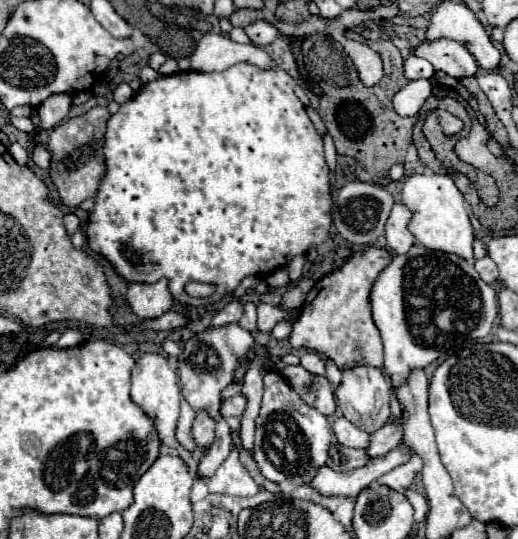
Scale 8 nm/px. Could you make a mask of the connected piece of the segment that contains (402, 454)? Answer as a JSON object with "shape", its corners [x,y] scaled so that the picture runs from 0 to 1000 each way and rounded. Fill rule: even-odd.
{"shape":[[[764,827],[741,846],[714,850],[714,857],[699,868],[672,876],[645,876],[641,868],[618,868],[602,902],[614,905],[625,920],[691,920],[695,909],[714,902],[730,883],[761,872],[772,861],[784,861],[795,846],[792,831]]]}

